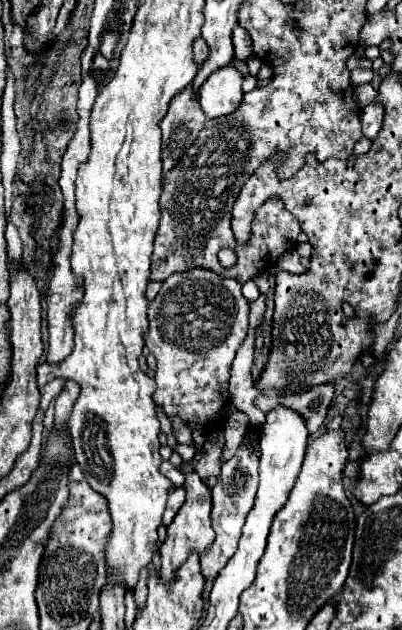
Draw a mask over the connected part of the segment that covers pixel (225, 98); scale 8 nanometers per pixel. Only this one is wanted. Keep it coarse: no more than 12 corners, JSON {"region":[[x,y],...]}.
{"region":[[227,64],[199,90],[207,118],[241,106],[243,76]]}

